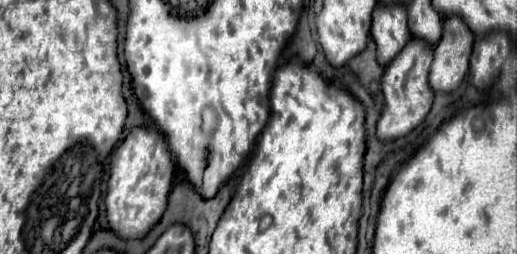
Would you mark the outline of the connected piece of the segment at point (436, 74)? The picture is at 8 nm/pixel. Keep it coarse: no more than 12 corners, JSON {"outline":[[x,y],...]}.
{"outline":[[458,16],[444,20],[430,86],[454,92],[468,72],[474,34]]}

